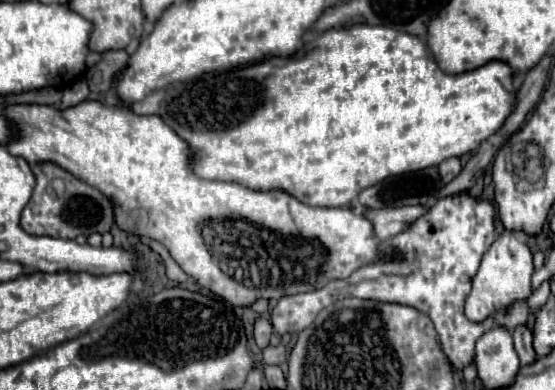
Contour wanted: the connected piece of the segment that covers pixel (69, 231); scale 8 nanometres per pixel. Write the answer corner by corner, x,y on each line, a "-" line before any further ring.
36,162
32,166
36,176
36,188
22,212
22,228
34,236
54,236
54,238
70,238
84,234
90,236
94,232
110,232
110,222
114,224
114,212
110,200
96,190
94,186
74,178
68,170
62,170
54,162

